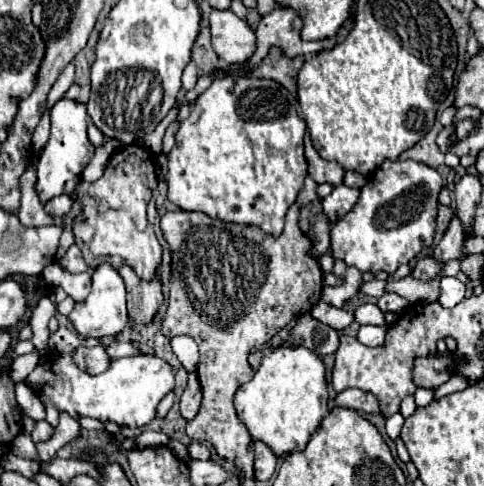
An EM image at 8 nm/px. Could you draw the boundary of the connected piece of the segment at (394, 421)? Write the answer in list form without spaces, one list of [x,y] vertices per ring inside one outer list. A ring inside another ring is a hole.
[[[399,412],[387,418],[387,434],[389,434],[391,440],[397,440],[397,436],[399,436],[399,432],[401,432],[403,424],[405,424],[405,418],[403,418]]]

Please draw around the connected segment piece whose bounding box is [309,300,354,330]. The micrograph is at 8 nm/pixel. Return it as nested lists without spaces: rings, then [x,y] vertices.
[[[323,300],[317,302],[317,304],[309,310],[309,314],[311,314],[315,320],[319,320],[319,322],[335,328],[335,330],[343,330],[343,328],[347,328],[347,326],[354,321],[354,315],[352,313],[339,310],[339,308],[335,308],[335,306],[331,306],[331,304],[323,302]]]

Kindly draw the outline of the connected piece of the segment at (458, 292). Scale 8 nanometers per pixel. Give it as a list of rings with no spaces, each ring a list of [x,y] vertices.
[[[443,278],[441,280],[441,296],[439,304],[445,308],[457,306],[465,298],[465,284],[459,282],[457,278]]]

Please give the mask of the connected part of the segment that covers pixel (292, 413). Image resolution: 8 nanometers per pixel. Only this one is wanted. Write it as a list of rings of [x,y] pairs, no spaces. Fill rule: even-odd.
[[[293,340],[283,342],[279,348],[275,348],[271,354],[263,356],[259,370],[255,376],[243,384],[235,394],[235,410],[237,416],[247,426],[253,440],[263,440],[277,456],[291,454],[297,450],[303,450],[307,446],[307,440],[311,434],[319,428],[321,420],[329,414],[329,390],[327,390],[327,378],[325,378],[325,364],[319,354],[305,348],[303,344],[297,344]]]

